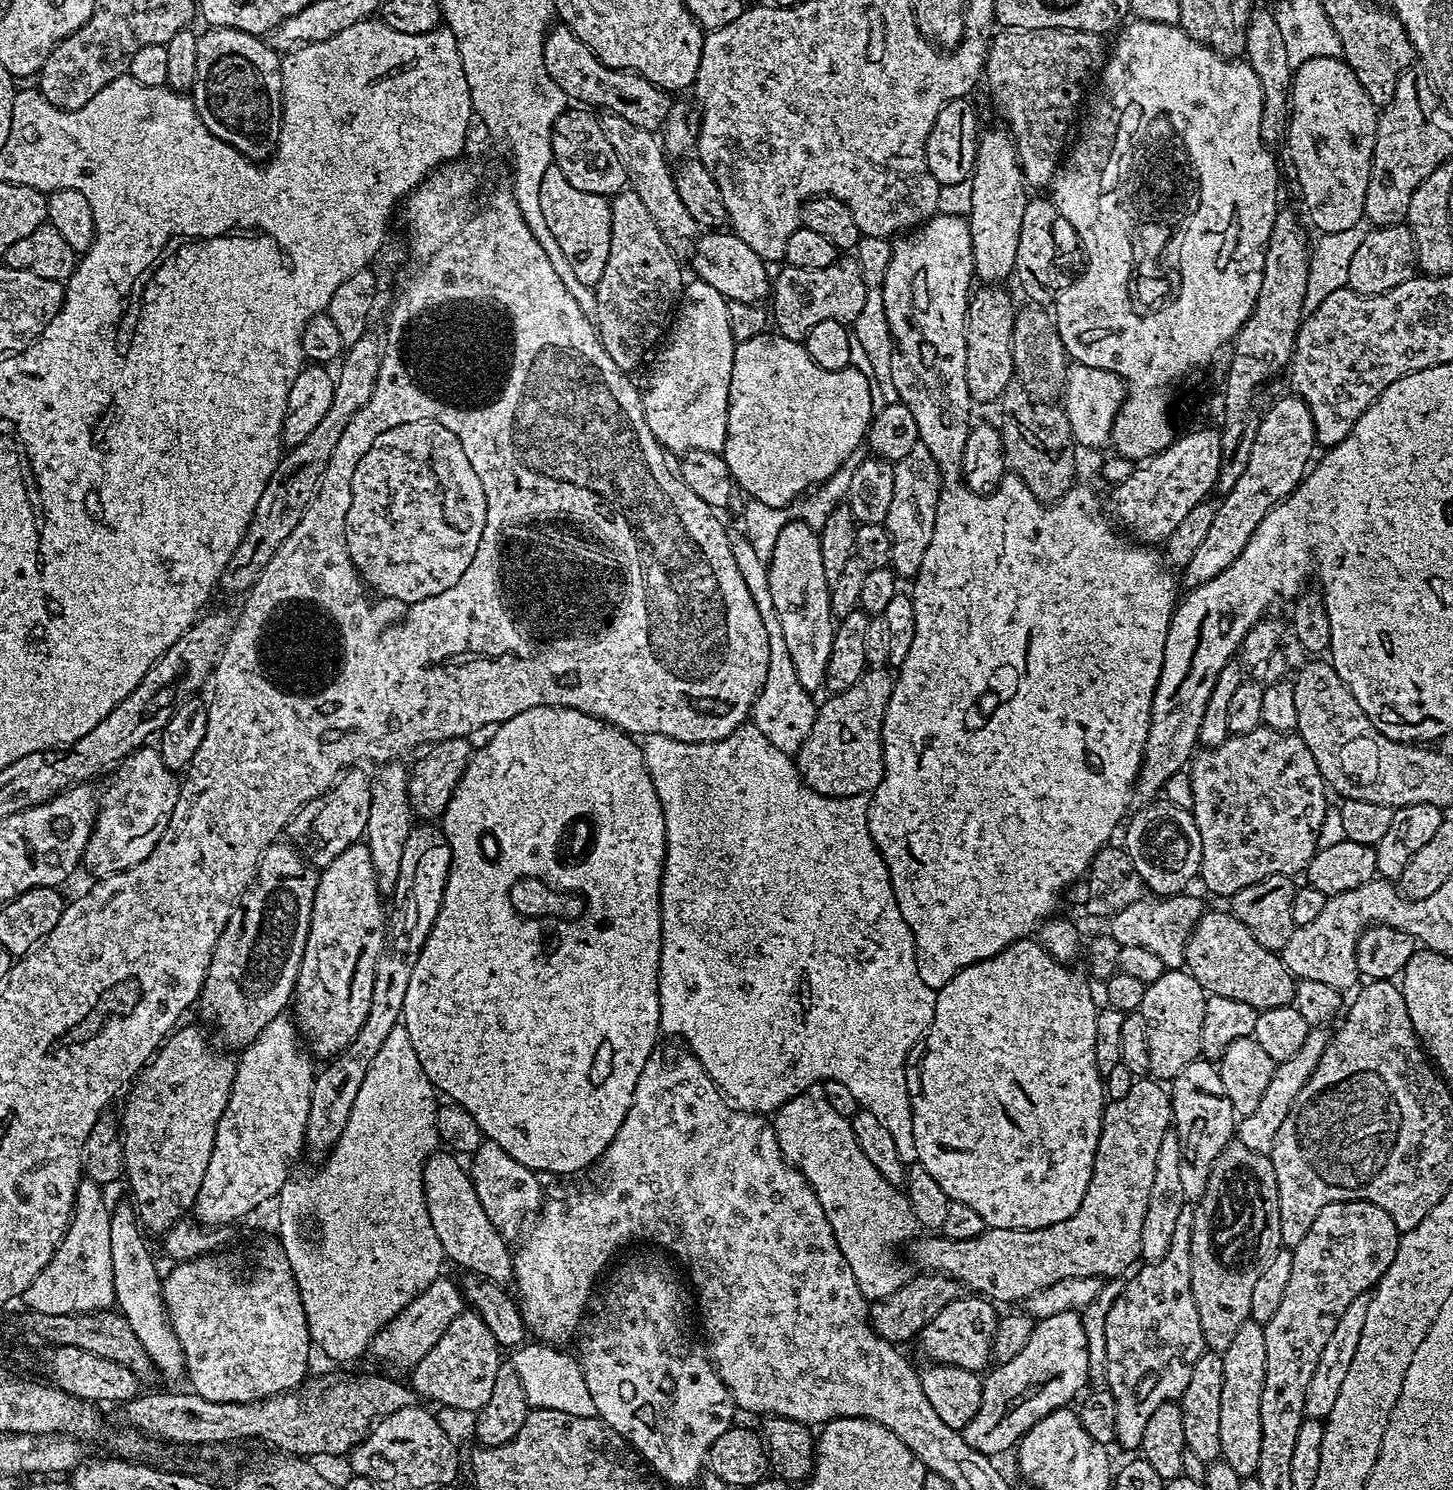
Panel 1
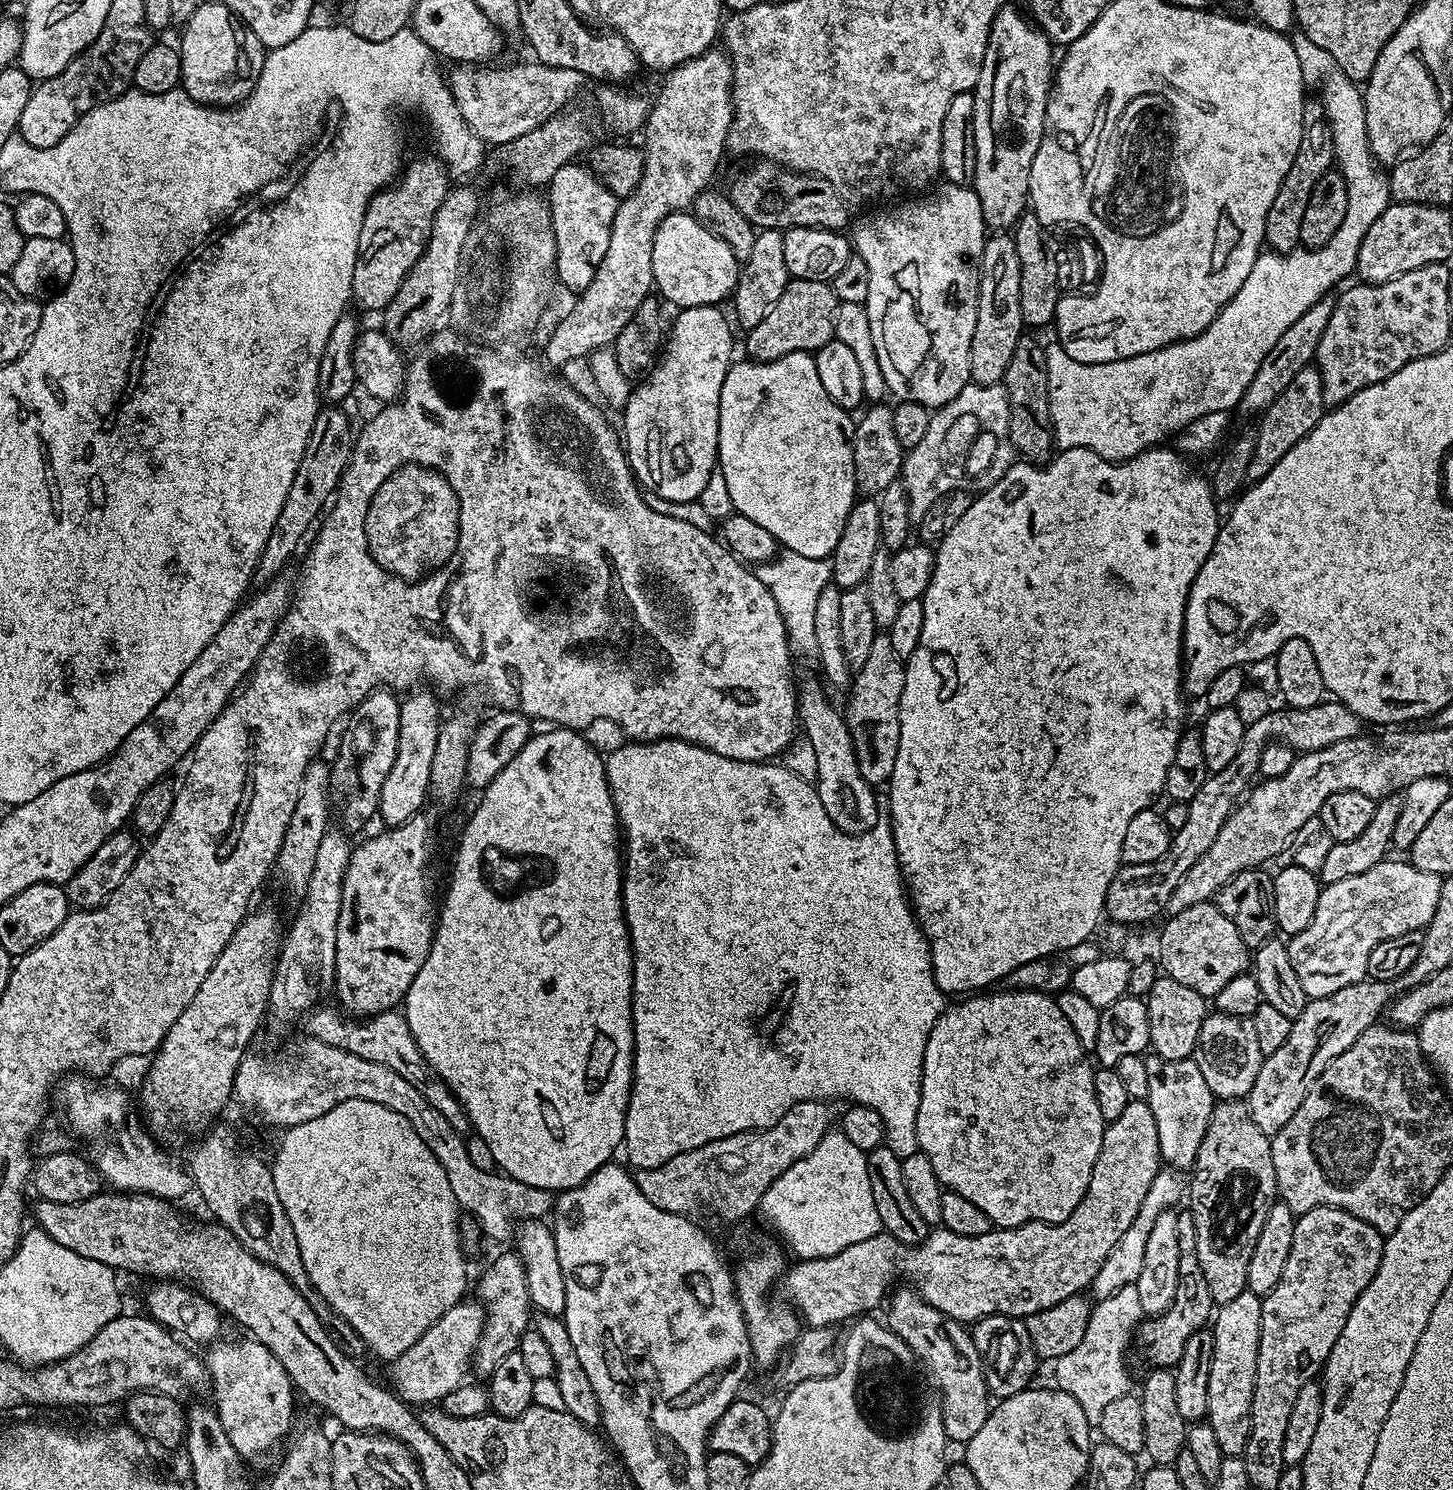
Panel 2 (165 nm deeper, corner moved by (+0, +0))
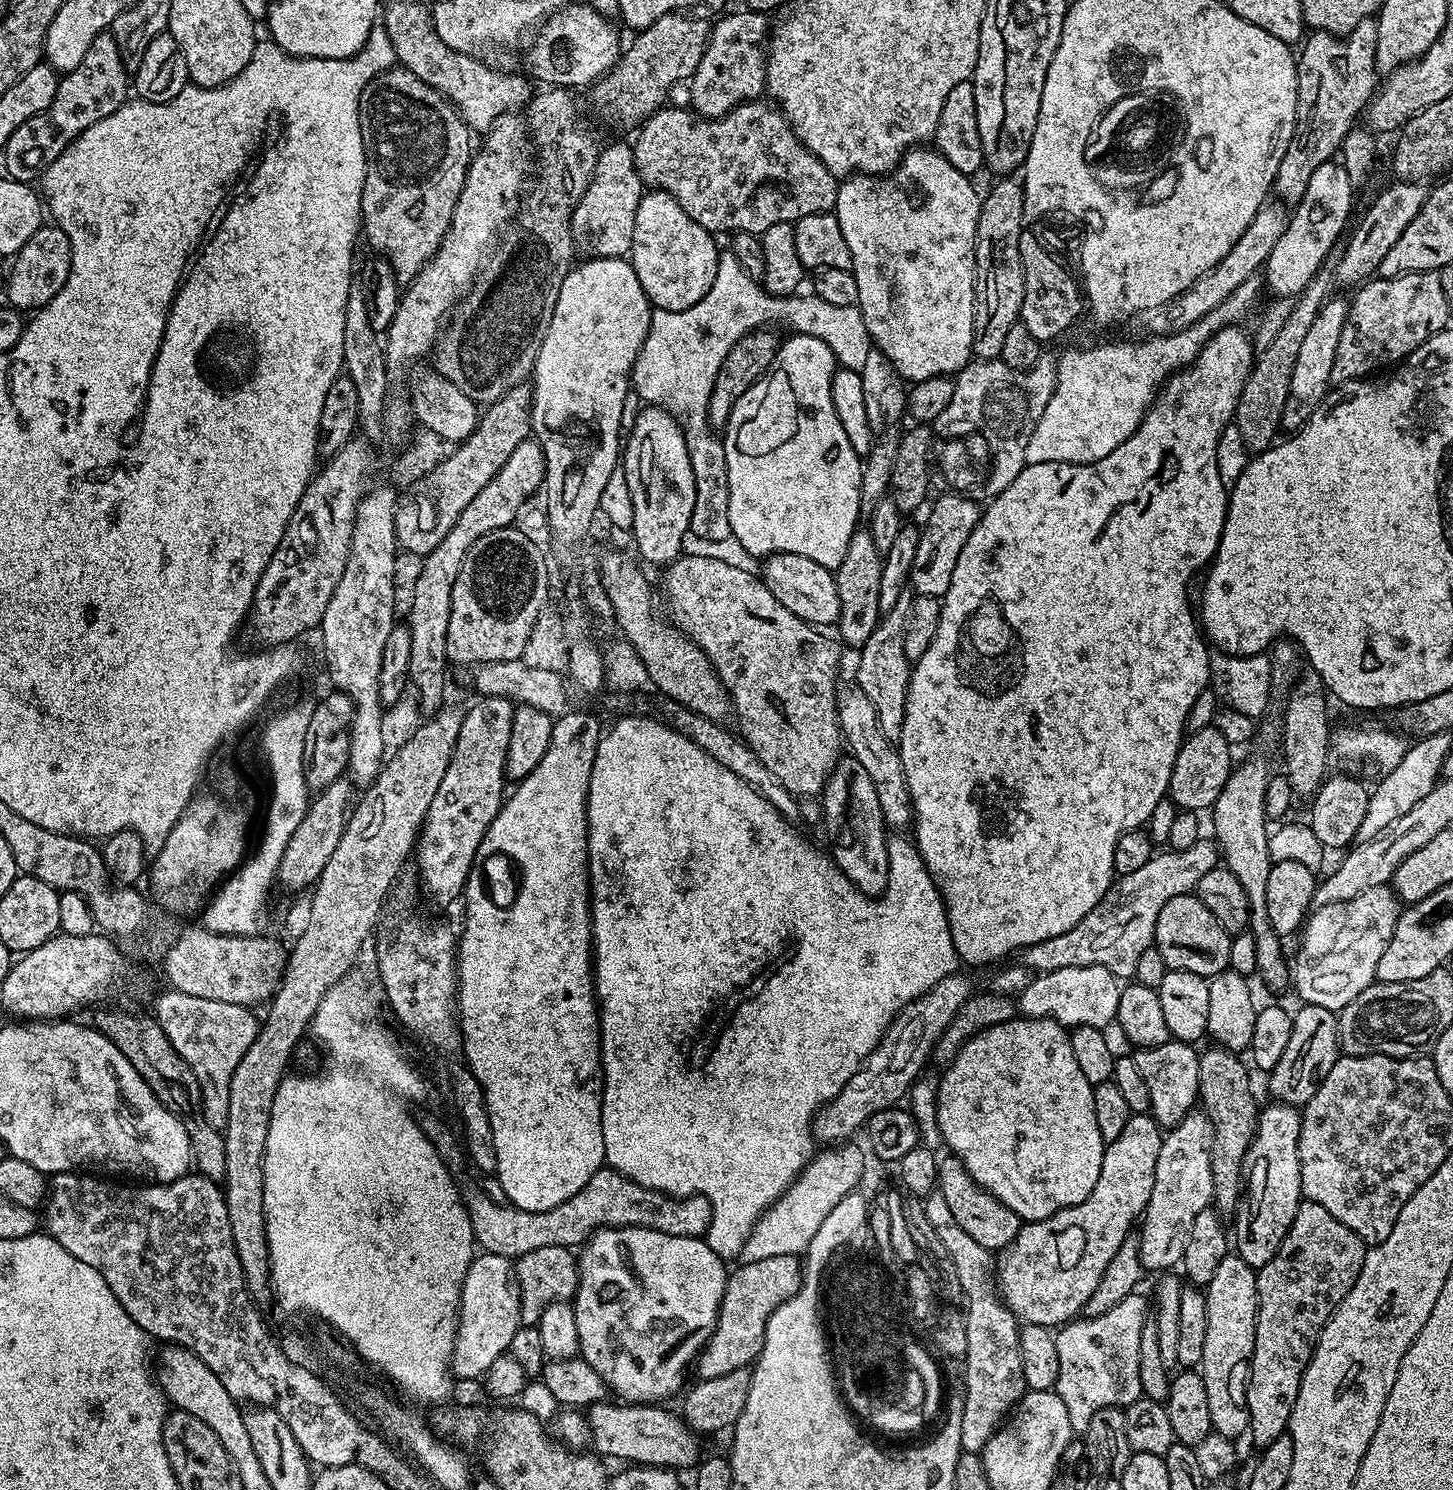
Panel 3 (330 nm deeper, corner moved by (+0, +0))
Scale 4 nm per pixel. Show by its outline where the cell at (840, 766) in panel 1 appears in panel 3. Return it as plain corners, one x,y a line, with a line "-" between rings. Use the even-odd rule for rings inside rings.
906,590
898,594
898,602
889,612
881,615
878,626
870,638
858,649
860,661
856,664
855,683
874,704
876,717
882,726
882,734
890,741
899,741
902,734
902,722
906,714
906,698
910,679
910,661
906,658
906,622
910,614
913,593

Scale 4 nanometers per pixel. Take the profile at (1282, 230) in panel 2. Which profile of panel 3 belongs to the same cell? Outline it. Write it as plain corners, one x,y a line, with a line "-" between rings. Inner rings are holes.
1375,19
1358,22
1345,36
1318,31
1311,35
1303,41
1296,56
1296,125
1290,146
1282,154
1282,162
1278,162
1274,185
1275,195
1280,195
1277,197
1288,206
1297,204
1302,194
1306,194
1306,186
1317,179
1316,171
1339,153
1344,139
1353,131
1352,123
1367,109
1378,87

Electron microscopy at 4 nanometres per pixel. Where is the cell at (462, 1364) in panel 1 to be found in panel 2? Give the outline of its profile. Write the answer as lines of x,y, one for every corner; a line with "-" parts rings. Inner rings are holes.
508,1250
501,1256
496,1256
492,1260
492,1265
485,1270
480,1276
480,1285
477,1286
476,1292
479,1303
484,1309
484,1329
481,1330
480,1341
478,1341
474,1353
474,1372
477,1372
477,1377
486,1378
494,1370
494,1366
498,1366
498,1362
502,1362
502,1358
506,1358
506,1354
517,1351
520,1346
522,1334
529,1331
530,1320
528,1324
528,1312
532,1308
532,1303
528,1297
526,1290
526,1272
520,1261
520,1257
515,1251

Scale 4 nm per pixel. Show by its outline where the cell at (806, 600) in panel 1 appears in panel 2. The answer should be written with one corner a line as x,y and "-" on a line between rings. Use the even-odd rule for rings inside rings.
803,688
798,692
798,720
802,732
814,746
817,754
818,770
814,784
818,798
826,814
844,832
865,832
876,825
882,812
876,809
873,785
862,778
858,770
858,760
854,754
854,742
850,738
848,723
839,711
832,709
828,696
820,688

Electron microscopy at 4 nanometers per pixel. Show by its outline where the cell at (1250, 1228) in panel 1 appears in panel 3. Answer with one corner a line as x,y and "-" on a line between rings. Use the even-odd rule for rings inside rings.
1219,1046
1211,1047
1199,1053
1198,1100
1204,1115
1212,1123
1212,1173
1216,1187
1214,1207
1221,1214
1232,1214
1242,1199
1242,1165
1244,1155
1256,1136
1258,1107
1256,1096
1252,1093
1252,1080
1248,1077
1249,1065
1244,1065
1235,1052

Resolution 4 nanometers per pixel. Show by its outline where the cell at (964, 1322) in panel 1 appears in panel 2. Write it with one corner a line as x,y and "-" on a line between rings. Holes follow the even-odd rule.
999,1314
984,1316
971,1325
970,1331
974,1346
978,1350
978,1358
982,1362
989,1397
997,1401
1008,1399
1033,1383
1032,1375
1036,1372
1038,1357
1023,1319

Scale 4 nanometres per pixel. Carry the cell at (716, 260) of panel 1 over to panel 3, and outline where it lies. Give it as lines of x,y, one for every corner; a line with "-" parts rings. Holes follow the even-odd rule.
645,191
638,202
638,214
634,214
630,263
652,308
677,312
703,298
714,283
721,254
712,240
715,240
713,233
698,226
670,194

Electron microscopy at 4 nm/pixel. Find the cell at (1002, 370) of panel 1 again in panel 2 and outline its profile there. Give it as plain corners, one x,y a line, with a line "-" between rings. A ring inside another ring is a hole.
1008,234
989,235
985,239
984,252
978,257
978,263
980,265
980,297
976,303
976,325
970,346
970,370
972,380
977,384
1000,384
1006,374
1006,366
1010,366
1014,346
1018,346
1026,328
1020,305
1020,263
1015,239

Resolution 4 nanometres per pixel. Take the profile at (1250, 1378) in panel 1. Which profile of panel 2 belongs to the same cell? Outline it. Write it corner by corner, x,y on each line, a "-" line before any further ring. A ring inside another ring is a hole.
1246,1290
1238,1294
1238,1298
1230,1298
1230,1302
1219,1305
1210,1324
1214,1334
1214,1358
1210,1360
1206,1423
1210,1430
1214,1430
1218,1446
1222,1446
1225,1457
1243,1457
1250,1438
1251,1400
1254,1398
1262,1326
1260,1302
1261,1297

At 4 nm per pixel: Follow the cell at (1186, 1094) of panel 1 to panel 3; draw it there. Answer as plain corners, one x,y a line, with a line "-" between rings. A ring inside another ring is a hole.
1169,1042
1157,1048
1145,1048
1135,1053
1138,1070
1142,1070
1142,1078
1146,1078
1146,1086
1150,1090
1150,1115
1155,1118
1161,1129
1171,1130
1180,1124
1188,1113
1197,1107
1200,1095
1198,1082
1197,1049
1190,1044

